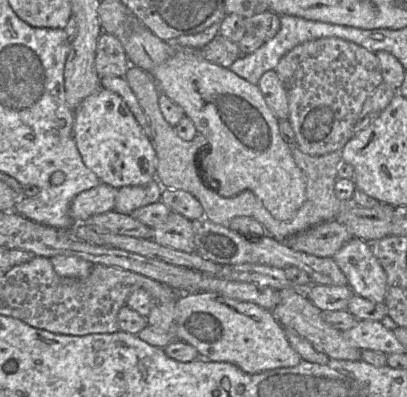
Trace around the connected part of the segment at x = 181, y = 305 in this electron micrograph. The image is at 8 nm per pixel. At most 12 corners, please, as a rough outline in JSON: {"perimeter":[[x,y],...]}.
{"perimeter":[[214,292],[180,294],[173,334],[162,349],[248,374],[302,360],[271,311]]}

